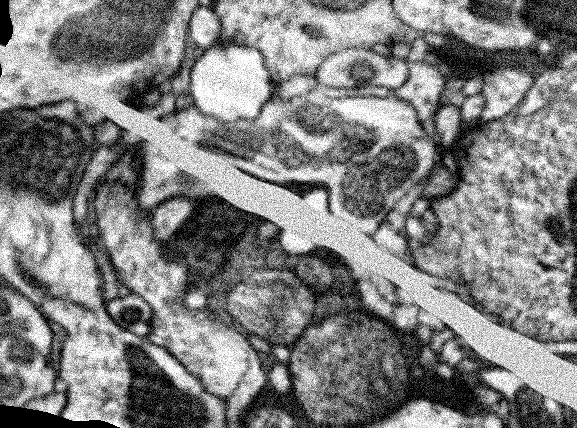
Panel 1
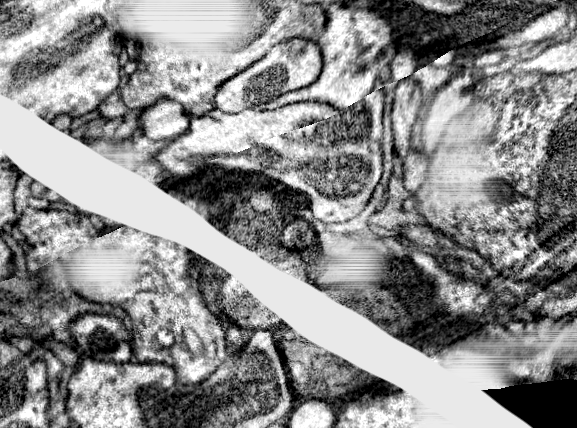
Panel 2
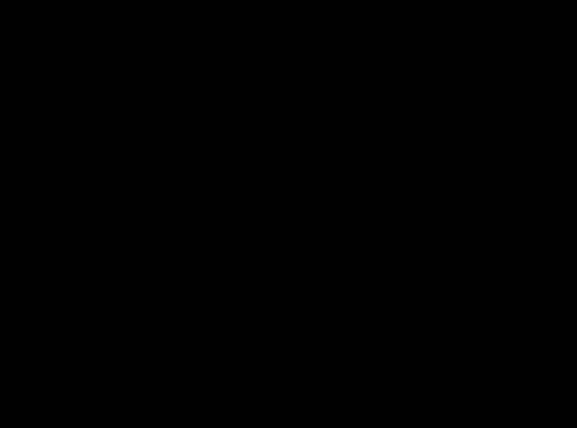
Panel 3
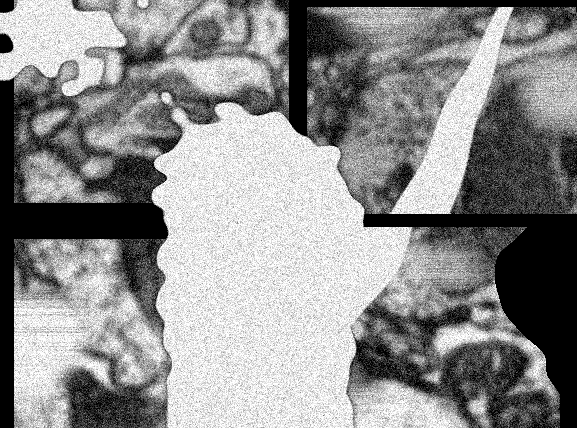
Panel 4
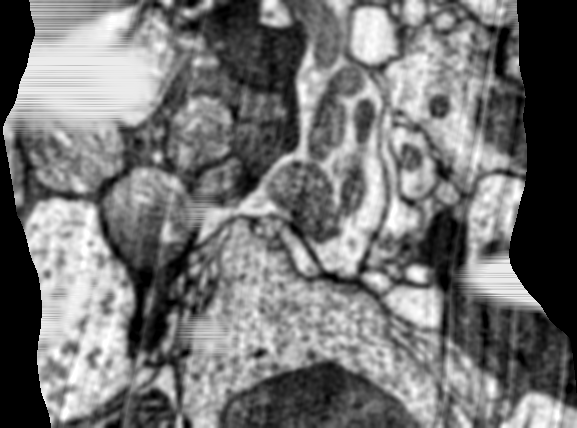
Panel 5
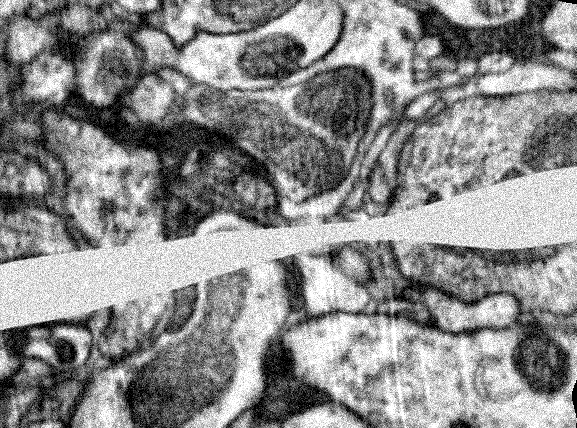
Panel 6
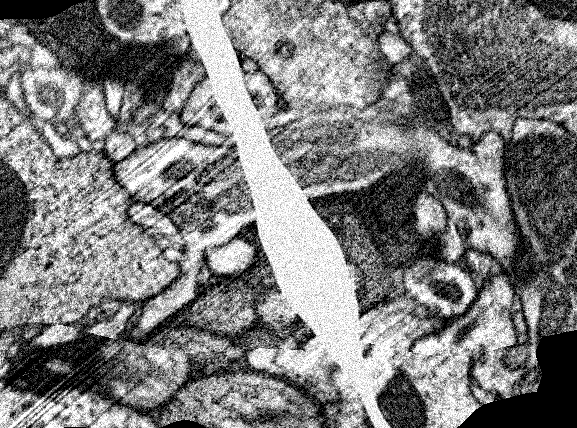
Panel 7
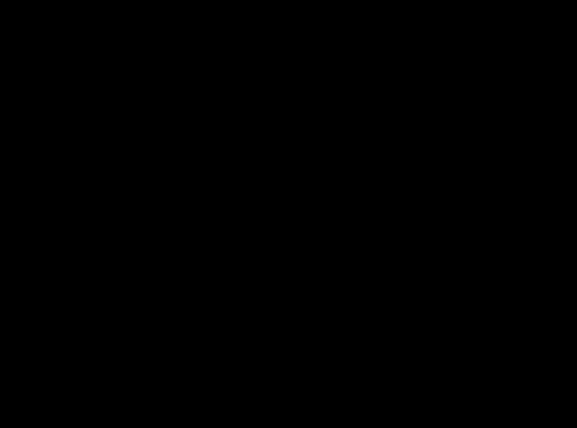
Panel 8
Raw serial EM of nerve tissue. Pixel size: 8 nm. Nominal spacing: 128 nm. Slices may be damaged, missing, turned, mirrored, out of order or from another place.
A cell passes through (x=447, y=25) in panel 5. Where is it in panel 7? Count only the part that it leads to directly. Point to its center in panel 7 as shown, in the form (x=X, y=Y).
(x=394, y=48)

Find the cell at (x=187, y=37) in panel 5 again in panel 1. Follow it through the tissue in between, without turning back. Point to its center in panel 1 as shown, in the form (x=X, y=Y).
(x=195, y=302)

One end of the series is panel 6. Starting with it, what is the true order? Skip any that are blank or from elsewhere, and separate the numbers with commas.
6, 2, 4, 1, 5, 7

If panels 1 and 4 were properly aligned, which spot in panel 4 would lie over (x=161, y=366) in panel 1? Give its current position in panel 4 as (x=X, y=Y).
(x=93, y=379)

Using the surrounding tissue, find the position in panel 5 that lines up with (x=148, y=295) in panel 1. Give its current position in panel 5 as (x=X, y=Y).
(x=209, y=7)

